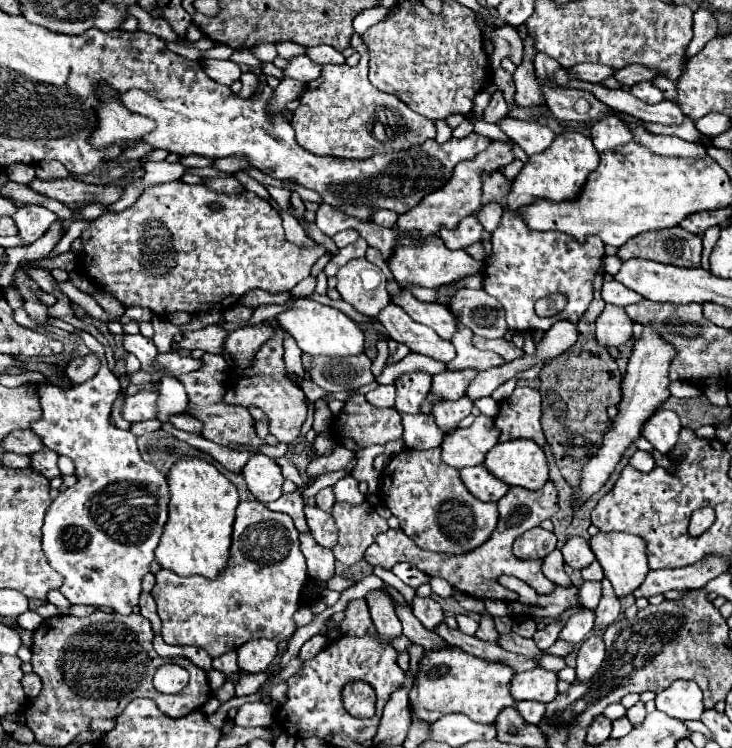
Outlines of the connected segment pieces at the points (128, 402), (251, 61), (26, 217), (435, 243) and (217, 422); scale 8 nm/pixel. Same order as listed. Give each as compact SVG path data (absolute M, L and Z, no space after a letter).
M141 391L137 395L131 395L123 401L121 407L121 417L129 423L135 421L147 421L155 419L157 413L157 391Z
M235 51L233 53L233 57L231 57L231 61L235 61L235 63L239 63L239 65L249 65L251 69L261 69L263 67L263 61L259 61L251 51Z
M29 205L29 207L17 209L13 213L13 221L19 229L19 239L27 247L47 233L47 229L57 221L57 215L53 211L49 211L47 207Z
M429 235L429 239L425 239L425 243L421 243L421 247L417 247L417 243L409 243L409 245L397 243L397 255L393 255L393 259L387 259L387 265L389 265L395 281L399 283L399 287L411 287L411 285L439 287L443 283L457 281L467 275L481 275L481 271L483 271L481 261L475 261L463 249L459 249L459 251L447 249L437 235Z
M205 355L203 357L203 367L199 371L193 371L189 375L181 375L177 377L187 395L189 395L189 407L187 411L191 413L191 417L199 419L203 423L203 429L201 429L201 437L213 441L213 443L219 443L223 447L229 447L229 445L247 445L247 447L255 447L255 451L259 451L259 447L267 445L265 439L257 437L255 433L255 427L253 427L253 417L249 415L247 409L243 407L233 407L233 405L227 405L223 401L223 395L225 395L225 389L227 389L227 373L229 373L229 365L225 363L225 359L221 355Z

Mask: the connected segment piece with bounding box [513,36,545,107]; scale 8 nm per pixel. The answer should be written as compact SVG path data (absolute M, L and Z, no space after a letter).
M527 36L523 40L523 60L521 65L517 67L517 71L513 73L513 81L515 81L515 105L517 107L543 107L545 99L541 95L541 87L539 81L535 77L534 57L534 40L531 36Z

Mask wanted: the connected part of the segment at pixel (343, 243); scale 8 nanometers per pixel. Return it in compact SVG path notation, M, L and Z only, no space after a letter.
M339 231L337 235L333 235L333 241L335 241L335 245L341 249L341 247L347 247L347 245L351 245L351 243L355 243L359 239L359 235L357 235L357 231Z

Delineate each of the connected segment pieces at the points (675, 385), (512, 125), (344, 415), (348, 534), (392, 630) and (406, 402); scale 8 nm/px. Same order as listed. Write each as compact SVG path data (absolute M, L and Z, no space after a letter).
M673 381L669 389L671 389L671 395L675 395L675 397L697 397L697 395L701 395L701 389L693 387L691 383L683 383L683 381Z
M501 119L499 121L499 127L529 157L545 151L553 143L553 139L555 139L555 133L547 125L539 125L539 123L525 123L525 121L515 121L515 119Z
M353 395L333 423L335 439L351 437L361 447L401 439L401 415L395 409L371 407L363 395Z
M363 501L361 505L335 503L333 519L339 527L339 543L333 547L333 555L345 565L361 561L373 539L389 529L387 521L371 507L369 501Z
M377 589L377 591L371 591L365 599L369 601L367 605L369 605L371 619L377 627L377 633L385 639L395 639L397 635L401 635L401 621L395 615L389 595L385 595L385 591Z
M411 371L403 373L395 379L397 399L395 409L403 413L419 413L423 399L427 397L431 387L431 375L427 371Z

